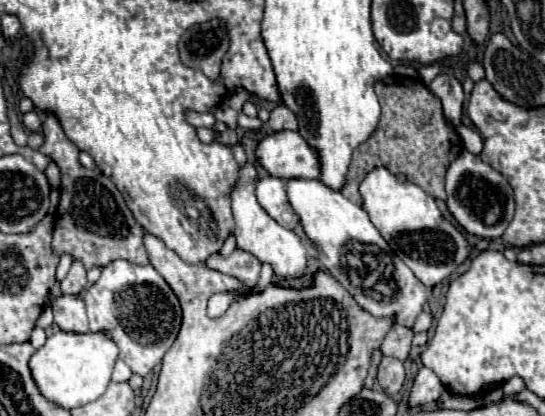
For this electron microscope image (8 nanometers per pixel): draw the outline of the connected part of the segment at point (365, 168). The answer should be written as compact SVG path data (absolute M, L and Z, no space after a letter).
M389 75L375 83L375 93L381 103L381 119L379 127L373 131L371 139L361 143L351 157L351 167L347 173L347 183L341 187L341 193L353 203L361 205L359 193L351 193L357 189L363 177L377 165L389 167L395 175L405 175L411 183L423 187L431 197L445 199L445 169L461 151L463 143L455 129L445 121L441 111L441 101L435 97L425 83L417 79L407 79L401 75Z

